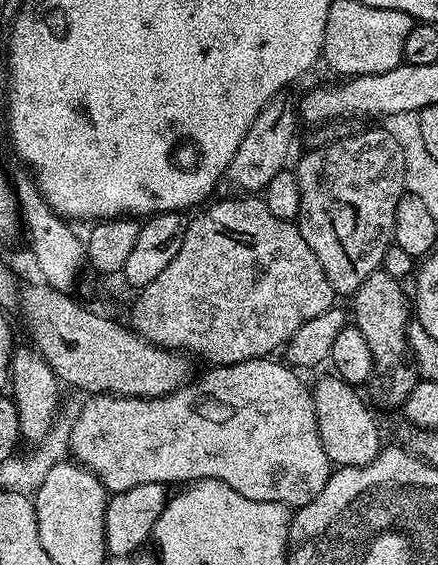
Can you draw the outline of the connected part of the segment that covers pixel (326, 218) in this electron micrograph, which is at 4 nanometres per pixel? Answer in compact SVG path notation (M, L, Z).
M360 129L355 135L305 152L300 164L294 167L302 193L298 226L306 245L314 249L314 257L318 257L333 292L351 297L370 273L381 270L386 249L393 246L398 201L406 193L402 149L383 129Z

